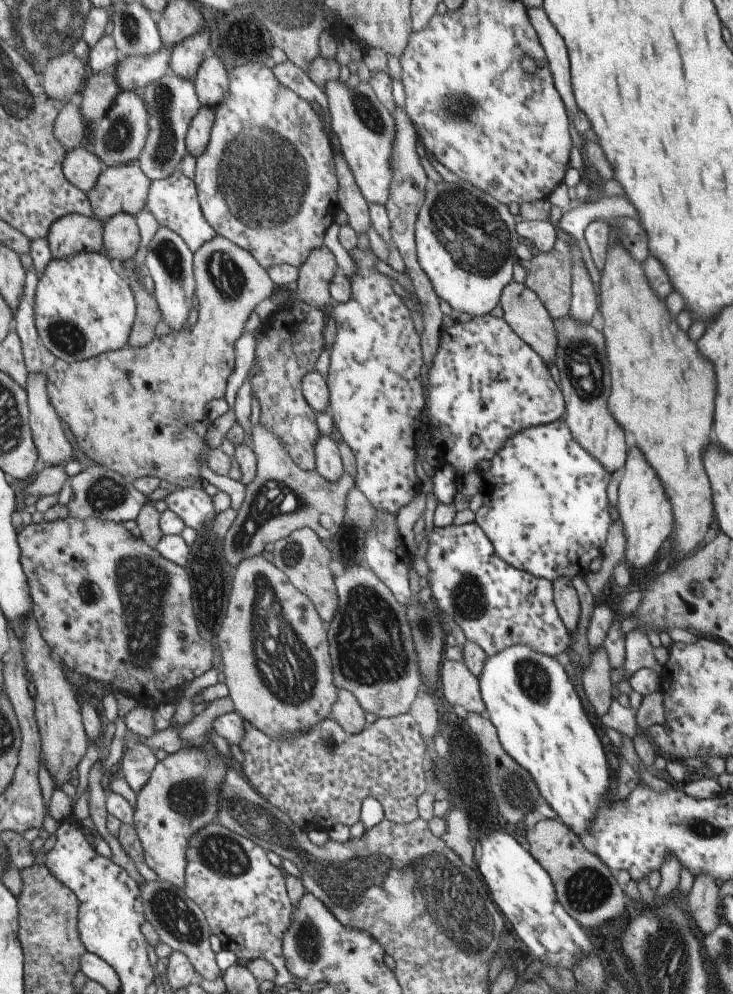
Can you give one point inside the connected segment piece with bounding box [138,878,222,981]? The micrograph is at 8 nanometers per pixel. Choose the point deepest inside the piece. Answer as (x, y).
(179, 923)

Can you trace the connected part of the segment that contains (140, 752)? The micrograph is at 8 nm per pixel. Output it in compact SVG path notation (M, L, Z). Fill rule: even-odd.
M136 744L122 752L121 762L119 762L121 774L134 793L139 792L141 786L147 782L157 761L146 745Z

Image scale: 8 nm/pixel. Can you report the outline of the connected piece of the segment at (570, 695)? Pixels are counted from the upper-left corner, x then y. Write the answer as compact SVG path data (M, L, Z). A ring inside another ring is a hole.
M511 644L497 654L486 656L481 674L477 678L486 714L489 722L495 727L499 744L505 754L527 771L544 802L581 842L584 841L585 836L589 835L587 826L591 826L595 812L601 804L606 803L609 774L603 748L593 727L587 721L568 669L560 666L553 657L537 654L529 646Z

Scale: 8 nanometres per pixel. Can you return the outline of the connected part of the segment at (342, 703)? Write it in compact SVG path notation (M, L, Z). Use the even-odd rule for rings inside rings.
M337 689L337 700L331 706L330 718L335 721L347 734L355 734L363 730L367 724L363 710L358 700L349 690Z

